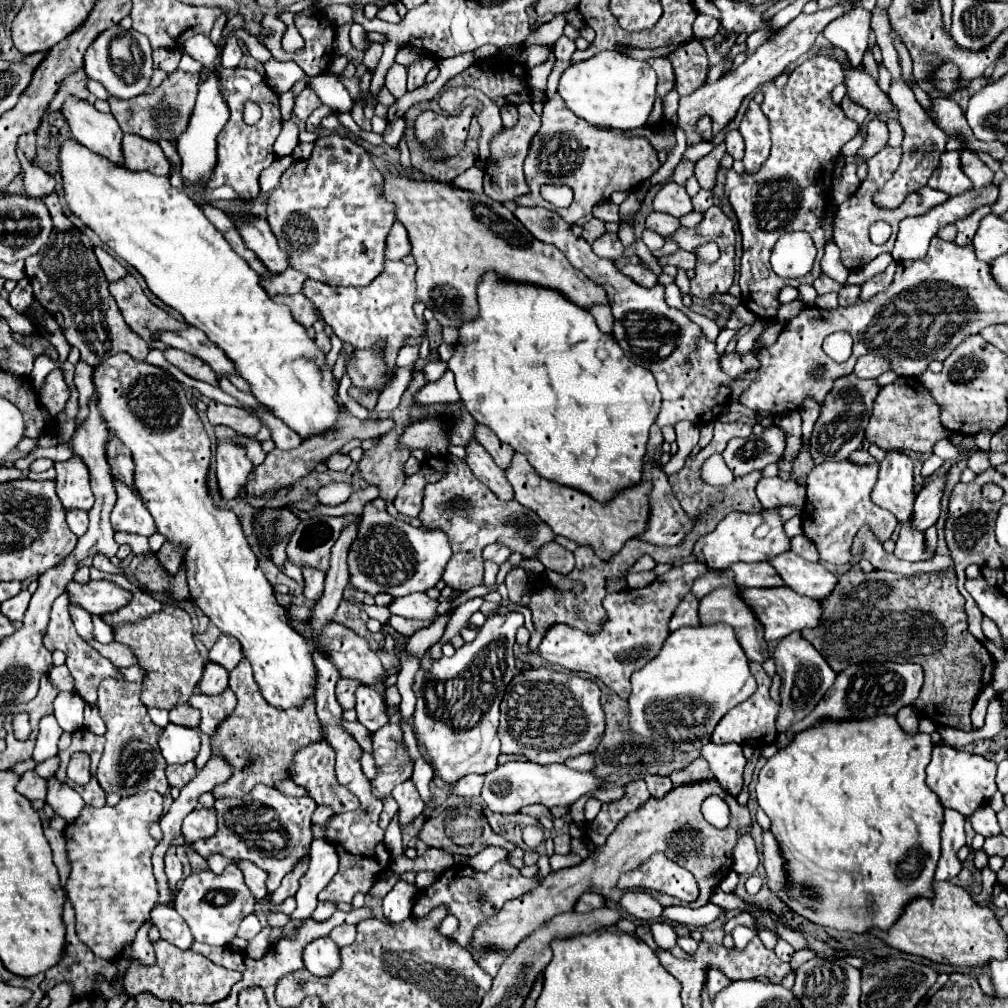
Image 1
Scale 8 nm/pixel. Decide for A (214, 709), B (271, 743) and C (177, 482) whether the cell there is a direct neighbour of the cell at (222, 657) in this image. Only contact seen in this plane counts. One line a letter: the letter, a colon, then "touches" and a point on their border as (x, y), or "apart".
A: apart
B: touches (236, 666)
C: touches (237, 640)

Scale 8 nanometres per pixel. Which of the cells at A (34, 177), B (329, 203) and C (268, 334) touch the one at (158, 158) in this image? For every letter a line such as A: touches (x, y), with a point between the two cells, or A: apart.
A: apart
B: apart
C: touches (136, 170)

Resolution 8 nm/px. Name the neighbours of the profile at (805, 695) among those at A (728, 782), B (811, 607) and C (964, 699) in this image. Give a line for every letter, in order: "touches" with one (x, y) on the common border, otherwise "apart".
A: apart
B: touches (789, 634)
C: touches (818, 651)

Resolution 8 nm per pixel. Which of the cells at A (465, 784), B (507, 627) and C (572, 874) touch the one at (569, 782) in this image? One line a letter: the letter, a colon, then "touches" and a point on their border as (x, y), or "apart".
A: touches (482, 787)
B: touches (492, 770)
C: apart

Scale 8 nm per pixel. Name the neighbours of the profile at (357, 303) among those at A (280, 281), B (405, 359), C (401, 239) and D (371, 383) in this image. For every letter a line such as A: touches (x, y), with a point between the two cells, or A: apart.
A: touches (303, 285)
B: touches (397, 355)
C: touches (394, 260)
D: touches (366, 347)

